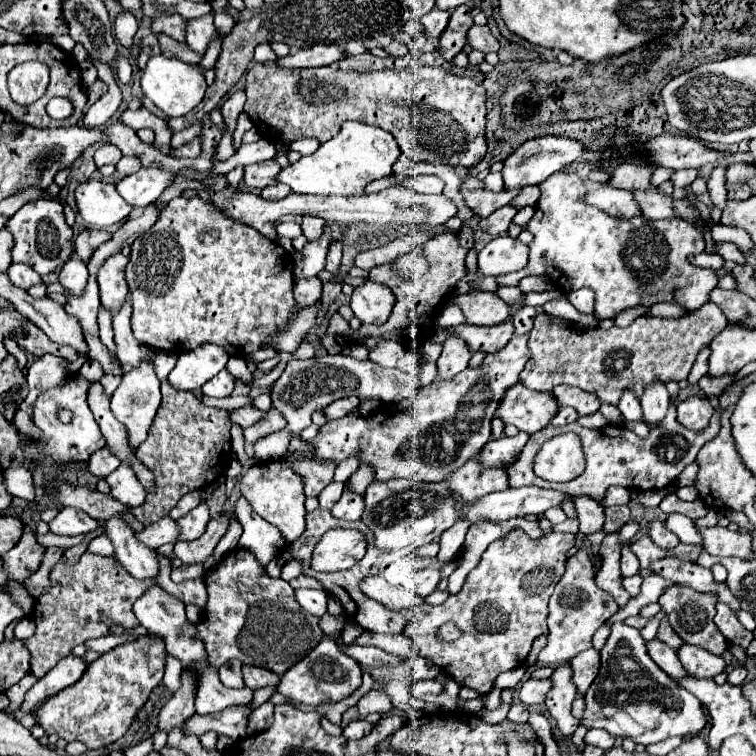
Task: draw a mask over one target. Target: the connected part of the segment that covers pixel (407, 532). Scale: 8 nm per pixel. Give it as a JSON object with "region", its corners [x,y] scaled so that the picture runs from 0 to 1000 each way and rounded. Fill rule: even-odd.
{"region":[[[516,634],[511,639],[492,636],[484,647],[481,665],[484,673],[479,679],[479,689],[495,705],[497,724],[513,729],[571,718],[606,687],[590,639],[558,639],[548,634]]]}

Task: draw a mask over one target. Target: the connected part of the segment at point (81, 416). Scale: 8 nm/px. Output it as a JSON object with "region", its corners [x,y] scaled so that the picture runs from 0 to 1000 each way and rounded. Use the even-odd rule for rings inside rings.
{"region":[[[106,493],[93,501],[85,512],[79,515],[66,515],[61,520],[56,520],[48,533],[45,533],[45,562],[56,570],[56,578],[42,586],[34,586],[32,602],[42,610],[58,610],[58,604],[53,602],[63,602],[69,610],[114,610],[127,594],[138,591],[138,578],[132,575],[132,565],[122,549],[122,541],[116,538],[116,507]],[[77,541],[93,541],[95,544],[95,557],[90,562],[85,562],[77,552],[74,544]]]}

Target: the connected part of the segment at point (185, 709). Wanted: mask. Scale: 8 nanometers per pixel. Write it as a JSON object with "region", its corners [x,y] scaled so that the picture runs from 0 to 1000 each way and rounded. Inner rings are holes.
{"region":[[[243,888],[241,890],[241,909],[235,911],[233,919],[212,938],[209,946],[209,964],[217,970],[225,970],[230,962],[238,962],[246,951],[251,951],[257,940],[257,901],[254,890]]]}

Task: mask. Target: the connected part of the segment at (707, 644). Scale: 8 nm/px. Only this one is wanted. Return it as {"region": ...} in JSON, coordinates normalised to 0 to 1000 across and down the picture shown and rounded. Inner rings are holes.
{"region":[[[889,774],[878,782],[878,787],[873,787],[870,798],[876,800],[876,808],[881,811],[889,832],[899,840],[899,845],[905,845],[905,851],[913,853],[923,853],[934,861],[942,861],[944,866],[955,866],[963,858],[963,848],[960,843],[952,837],[952,832],[947,829],[947,824],[942,821],[947,813],[947,787],[939,784],[923,784],[913,776],[899,776],[899,774]]]}

